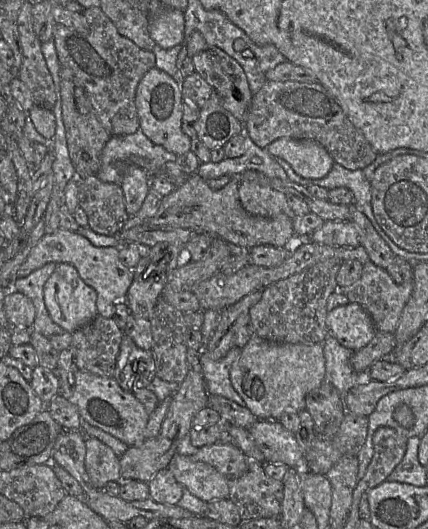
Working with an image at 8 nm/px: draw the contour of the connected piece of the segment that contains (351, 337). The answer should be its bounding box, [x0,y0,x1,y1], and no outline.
[327,302,377,352]

